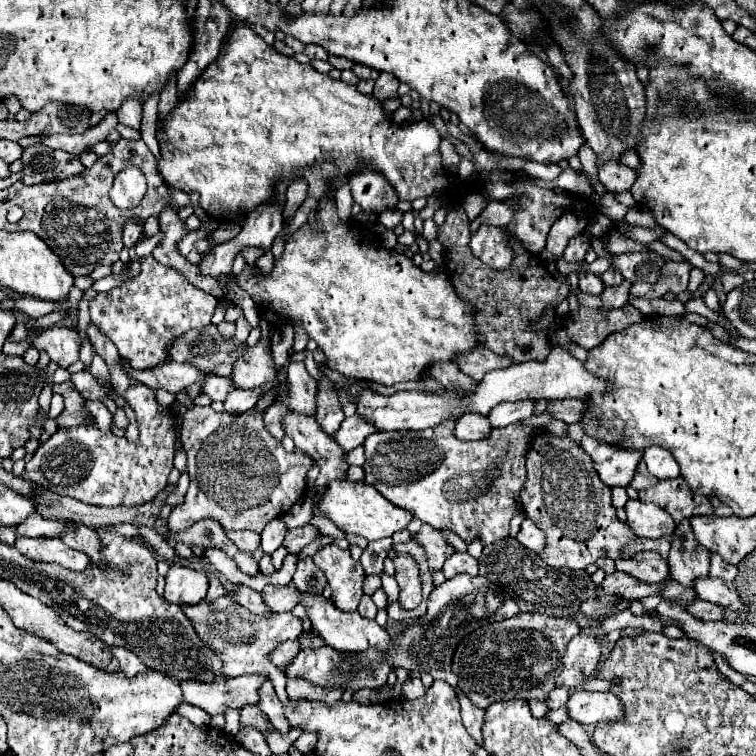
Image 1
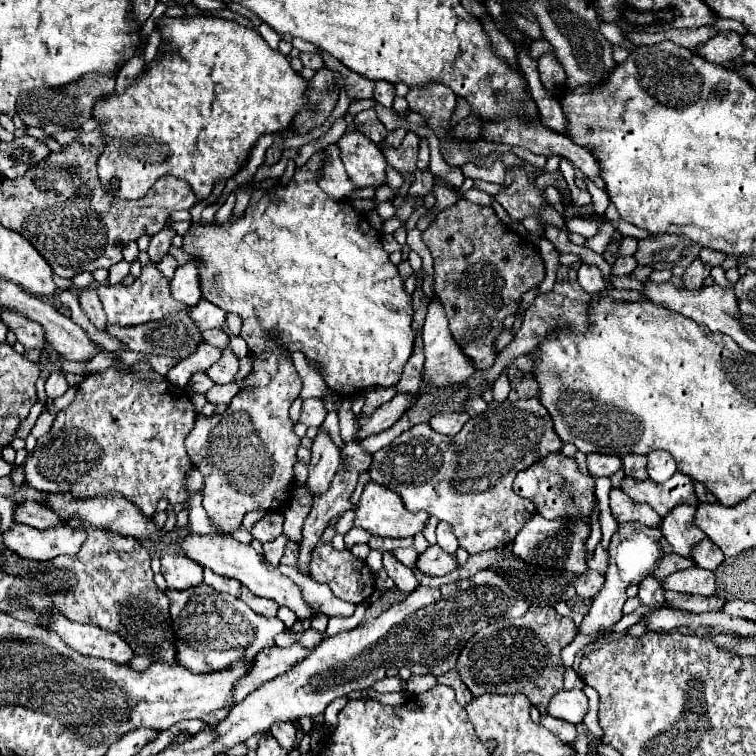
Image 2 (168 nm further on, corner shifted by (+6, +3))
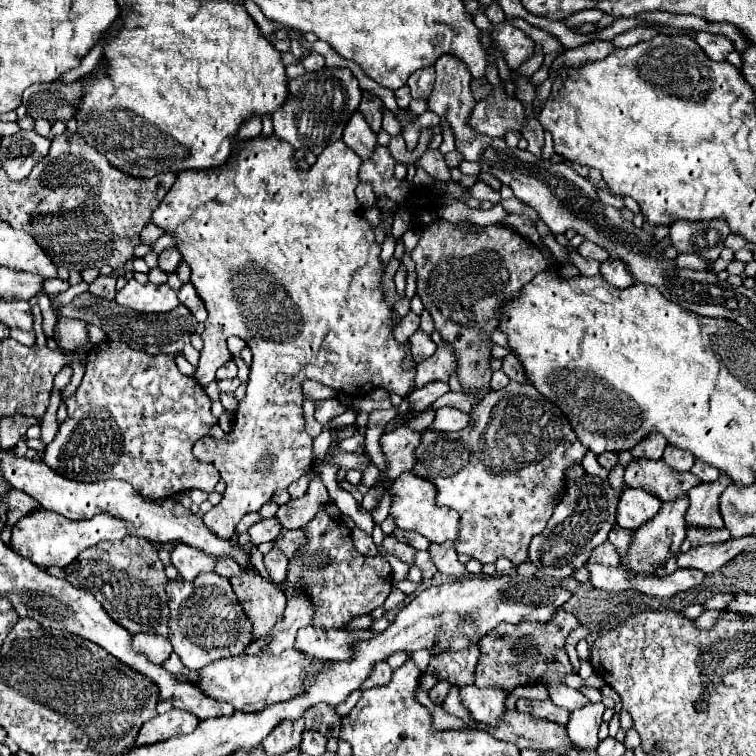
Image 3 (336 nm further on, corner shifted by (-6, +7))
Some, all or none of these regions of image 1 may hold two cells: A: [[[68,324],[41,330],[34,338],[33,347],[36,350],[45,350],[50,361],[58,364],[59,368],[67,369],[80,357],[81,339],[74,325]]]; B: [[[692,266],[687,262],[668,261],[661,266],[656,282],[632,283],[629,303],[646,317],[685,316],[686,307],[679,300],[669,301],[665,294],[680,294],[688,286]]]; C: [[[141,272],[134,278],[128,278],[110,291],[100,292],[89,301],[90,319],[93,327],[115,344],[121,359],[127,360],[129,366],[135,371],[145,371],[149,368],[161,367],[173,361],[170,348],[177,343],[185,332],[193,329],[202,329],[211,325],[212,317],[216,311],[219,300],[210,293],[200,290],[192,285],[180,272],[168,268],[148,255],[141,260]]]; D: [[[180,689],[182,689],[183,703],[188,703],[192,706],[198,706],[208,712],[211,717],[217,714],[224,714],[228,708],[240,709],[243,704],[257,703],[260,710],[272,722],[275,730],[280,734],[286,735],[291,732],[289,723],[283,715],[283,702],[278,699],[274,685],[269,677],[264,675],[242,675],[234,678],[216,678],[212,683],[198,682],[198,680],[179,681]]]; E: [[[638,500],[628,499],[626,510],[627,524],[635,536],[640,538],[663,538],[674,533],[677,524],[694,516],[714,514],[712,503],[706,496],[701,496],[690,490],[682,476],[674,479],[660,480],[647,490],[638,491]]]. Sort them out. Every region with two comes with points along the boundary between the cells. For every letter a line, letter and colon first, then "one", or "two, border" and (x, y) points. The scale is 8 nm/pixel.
A: one
B: two, border (664, 297), (653, 297), (651, 299), (633, 297), (629, 301)
C: one
D: two, border (265, 677), (257, 688), (257, 702)
E: two, border (638, 499), (655, 503), (661, 507), (676, 525)

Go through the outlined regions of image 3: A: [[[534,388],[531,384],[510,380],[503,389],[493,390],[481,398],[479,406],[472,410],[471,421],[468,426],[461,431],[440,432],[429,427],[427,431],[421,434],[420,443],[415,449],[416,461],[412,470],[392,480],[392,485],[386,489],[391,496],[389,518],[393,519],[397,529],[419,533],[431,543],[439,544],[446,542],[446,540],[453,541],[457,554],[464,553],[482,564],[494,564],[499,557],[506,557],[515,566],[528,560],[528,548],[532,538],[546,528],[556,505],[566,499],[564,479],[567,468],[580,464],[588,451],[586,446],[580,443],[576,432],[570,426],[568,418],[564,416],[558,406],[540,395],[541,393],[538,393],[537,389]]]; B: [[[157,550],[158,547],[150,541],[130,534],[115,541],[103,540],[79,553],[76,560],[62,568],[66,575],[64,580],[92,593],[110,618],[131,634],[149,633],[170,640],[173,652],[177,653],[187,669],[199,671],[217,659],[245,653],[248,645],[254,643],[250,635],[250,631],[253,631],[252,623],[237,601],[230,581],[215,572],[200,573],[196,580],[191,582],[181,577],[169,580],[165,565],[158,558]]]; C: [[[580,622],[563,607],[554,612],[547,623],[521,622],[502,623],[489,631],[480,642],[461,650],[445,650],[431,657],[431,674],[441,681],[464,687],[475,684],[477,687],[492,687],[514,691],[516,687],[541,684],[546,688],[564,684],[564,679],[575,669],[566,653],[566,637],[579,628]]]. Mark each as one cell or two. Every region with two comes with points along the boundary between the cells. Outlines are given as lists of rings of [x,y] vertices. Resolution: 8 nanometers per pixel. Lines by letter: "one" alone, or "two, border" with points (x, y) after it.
A: two, border (410, 470), (434, 486), (438, 505), (450, 507), (458, 514), (458, 532), (454, 541)
B: two, border (168, 579), (166, 593), (170, 611), (168, 617), (170, 640)
C: two, border (478, 643), (479, 654), (474, 668), (475, 683)

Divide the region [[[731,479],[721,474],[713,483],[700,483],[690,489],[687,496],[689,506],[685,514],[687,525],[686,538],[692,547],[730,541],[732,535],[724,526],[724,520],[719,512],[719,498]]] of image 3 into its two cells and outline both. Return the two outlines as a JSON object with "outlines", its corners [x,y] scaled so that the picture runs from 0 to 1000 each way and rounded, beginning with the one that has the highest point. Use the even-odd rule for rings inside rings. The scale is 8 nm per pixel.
{"outlines":[[[[954,627],[943,639],[929,638],[913,647],[909,652],[911,669],[906,680],[906,694],[935,700],[959,697],[951,677],[951,659],[963,640],[967,640],[966,631]]],[[[915,696],[909,697],[906,713],[913,716],[915,724],[925,724],[943,718],[958,718],[968,712],[968,708],[959,697],[954,697],[954,700],[935,700]]]]}

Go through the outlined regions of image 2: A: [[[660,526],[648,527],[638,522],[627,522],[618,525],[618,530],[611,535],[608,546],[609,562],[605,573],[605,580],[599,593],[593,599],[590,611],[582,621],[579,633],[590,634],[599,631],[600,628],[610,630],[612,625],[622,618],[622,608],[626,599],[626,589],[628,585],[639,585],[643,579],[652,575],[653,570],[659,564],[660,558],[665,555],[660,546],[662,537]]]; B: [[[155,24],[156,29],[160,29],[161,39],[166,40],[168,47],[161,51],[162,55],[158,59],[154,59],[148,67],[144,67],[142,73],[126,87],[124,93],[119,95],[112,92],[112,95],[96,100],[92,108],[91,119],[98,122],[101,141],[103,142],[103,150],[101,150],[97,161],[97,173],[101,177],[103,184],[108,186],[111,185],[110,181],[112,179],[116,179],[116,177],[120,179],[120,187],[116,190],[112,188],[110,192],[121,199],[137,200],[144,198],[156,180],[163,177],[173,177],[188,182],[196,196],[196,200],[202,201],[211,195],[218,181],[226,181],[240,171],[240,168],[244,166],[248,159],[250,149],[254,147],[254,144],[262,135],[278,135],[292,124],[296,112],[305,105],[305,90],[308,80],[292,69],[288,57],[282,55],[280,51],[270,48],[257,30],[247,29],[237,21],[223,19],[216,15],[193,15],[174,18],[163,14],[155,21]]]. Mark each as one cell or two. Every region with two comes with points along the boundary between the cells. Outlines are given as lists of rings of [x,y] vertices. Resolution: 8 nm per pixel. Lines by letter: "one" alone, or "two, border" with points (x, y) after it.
A: one
B: one

